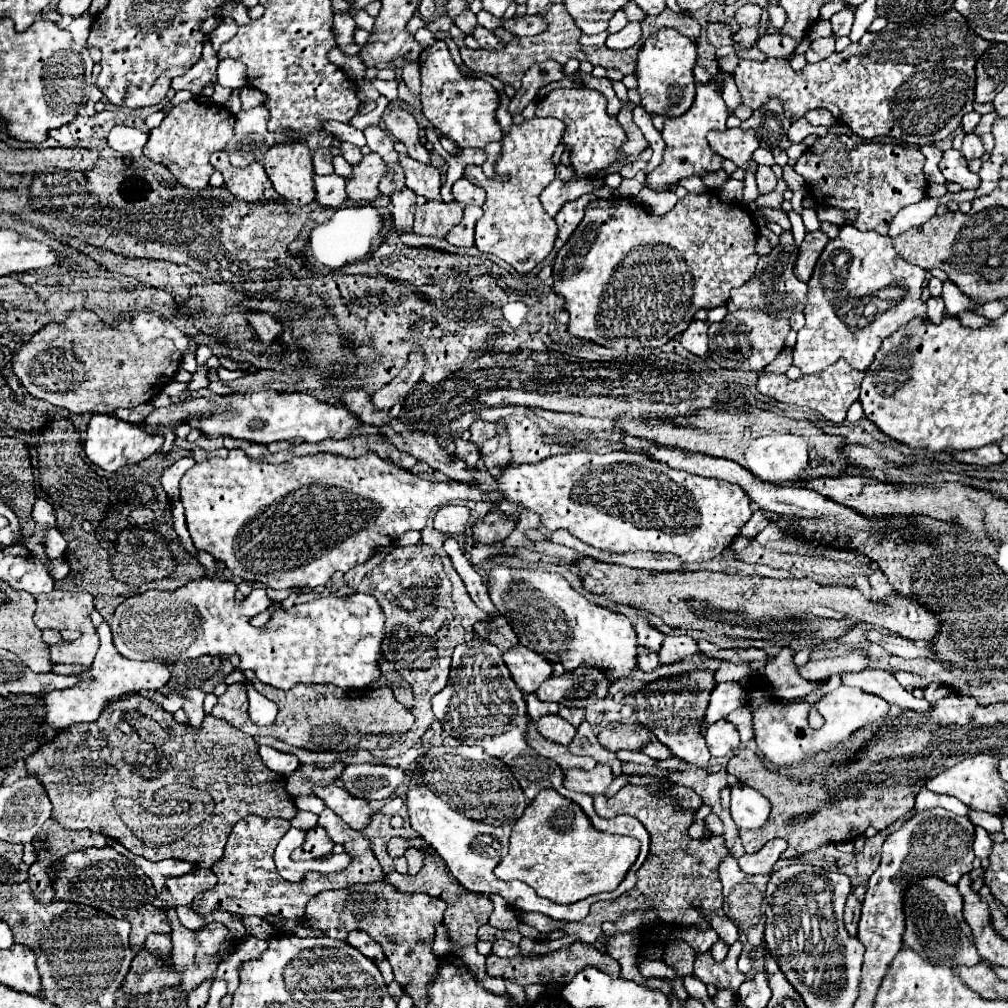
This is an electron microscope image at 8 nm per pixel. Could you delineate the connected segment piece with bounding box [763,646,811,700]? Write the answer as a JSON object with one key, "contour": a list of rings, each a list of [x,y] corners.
{"contour":[[[785,646],[765,666],[763,676],[769,682],[773,694],[777,694],[777,698],[793,700],[809,694],[811,690],[811,684],[805,678],[801,678],[799,666],[793,662],[793,656],[795,656],[795,650]]]}

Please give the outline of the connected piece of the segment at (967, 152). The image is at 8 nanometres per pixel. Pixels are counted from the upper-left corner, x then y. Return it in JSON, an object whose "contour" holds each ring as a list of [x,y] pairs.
{"contour":[[[969,132],[963,140],[963,146],[961,146],[961,152],[965,158],[981,158],[985,154],[985,148],[983,148],[983,140],[979,134],[975,132]]]}

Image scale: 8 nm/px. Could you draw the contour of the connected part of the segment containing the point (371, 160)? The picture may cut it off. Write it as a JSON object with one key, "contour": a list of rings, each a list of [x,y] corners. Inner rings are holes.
{"contour":[[[365,154],[359,164],[353,164],[353,176],[347,178],[347,196],[351,200],[375,200],[379,196],[379,180],[385,172],[387,164],[379,154]]]}

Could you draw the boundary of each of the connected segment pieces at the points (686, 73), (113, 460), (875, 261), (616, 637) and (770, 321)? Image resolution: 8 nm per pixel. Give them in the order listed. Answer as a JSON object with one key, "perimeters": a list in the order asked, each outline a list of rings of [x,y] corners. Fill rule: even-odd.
{"perimeters":[[[[661,28],[653,36],[649,36],[639,52],[637,60],[637,92],[641,94],[641,106],[651,114],[661,116],[681,116],[689,110],[695,98],[695,80],[693,66],[697,60],[697,46],[687,36],[679,34],[673,28]]],[[[93,414],[87,428],[87,438],[85,438],[85,454],[93,464],[101,466],[103,470],[117,472],[125,464],[135,464],[143,458],[149,458],[155,450],[161,448],[165,438],[159,434],[147,434],[147,432],[149,430],[145,426],[131,424],[107,414]]],[[[853,224],[841,226],[837,238],[829,240],[823,254],[819,256],[813,276],[807,282],[809,294],[805,304],[805,326],[797,332],[797,344],[795,344],[795,356],[793,364],[801,368],[803,374],[815,374],[819,370],[825,370],[829,364],[837,362],[839,358],[847,360],[849,366],[855,370],[865,370],[881,342],[891,336],[895,330],[899,330],[909,320],[921,316],[925,318],[927,304],[921,300],[921,284],[925,280],[925,270],[919,266],[909,264],[905,258],[893,256],[893,244],[889,236],[881,236],[877,232],[861,232]],[[889,286],[897,286],[899,292],[887,292]]],[[[493,566],[487,570],[485,584],[489,588],[489,596],[499,614],[507,618],[519,642],[539,654],[543,654],[549,662],[561,662],[565,670],[575,670],[577,666],[603,666],[609,670],[613,682],[627,676],[637,666],[637,636],[625,614],[613,612],[607,606],[599,606],[589,602],[583,594],[573,590],[569,582],[555,572],[545,570],[529,570],[529,568],[511,568],[511,566]]],[[[761,308],[735,310],[729,312],[721,322],[709,324],[709,352],[721,368],[761,372],[785,348],[785,338],[789,332],[791,324],[787,318],[773,318]]]]}

